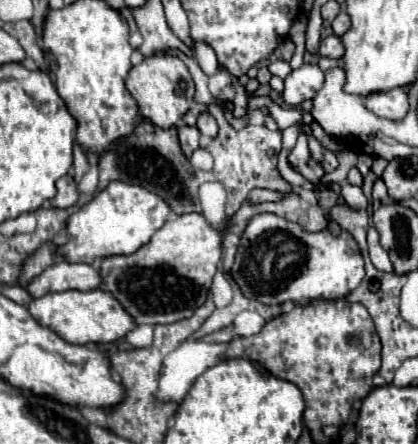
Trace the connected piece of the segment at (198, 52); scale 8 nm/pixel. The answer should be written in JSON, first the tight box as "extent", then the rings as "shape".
{"extent":[193,42,219,76],"shape":[[[197,42],[197,44],[193,46],[193,50],[195,50],[195,58],[197,58],[201,70],[203,70],[207,76],[217,74],[217,66],[219,66],[219,62],[217,62],[215,52],[213,52],[207,44],[201,44],[201,42]]]}

